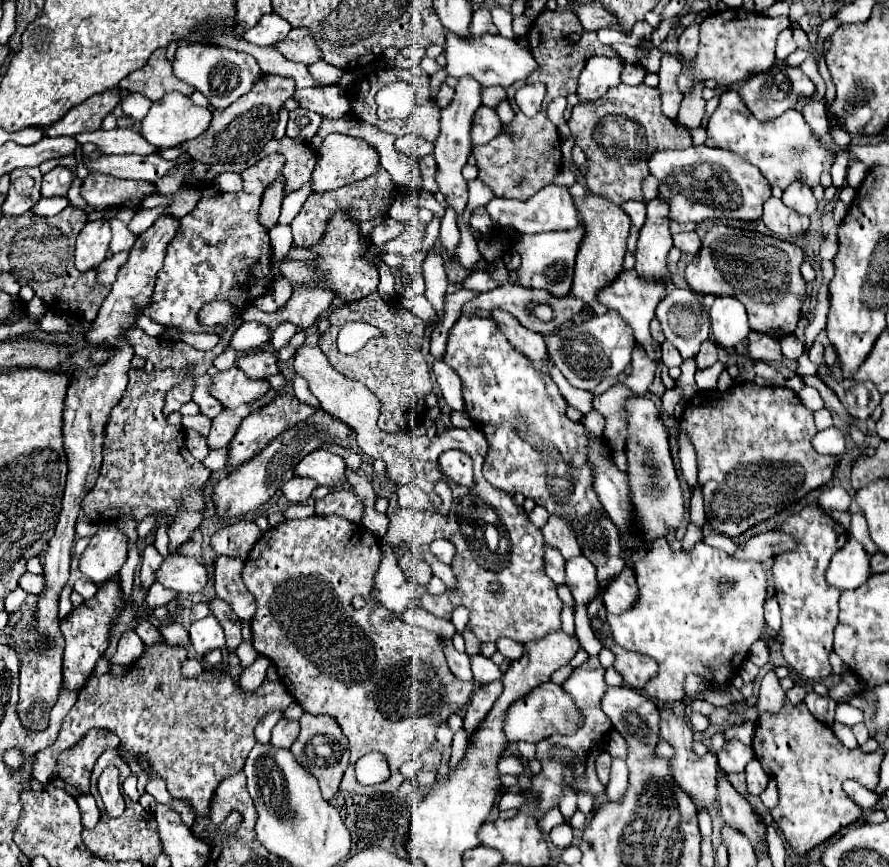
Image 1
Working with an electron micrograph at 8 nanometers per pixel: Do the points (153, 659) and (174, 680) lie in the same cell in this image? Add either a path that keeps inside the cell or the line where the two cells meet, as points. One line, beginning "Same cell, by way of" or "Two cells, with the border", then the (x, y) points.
Same cell, by way of (167, 669)

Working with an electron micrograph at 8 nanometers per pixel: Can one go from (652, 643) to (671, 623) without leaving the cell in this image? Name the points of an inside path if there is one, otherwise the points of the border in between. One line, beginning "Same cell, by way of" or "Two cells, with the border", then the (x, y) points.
Same cell, by way of (653, 644)

